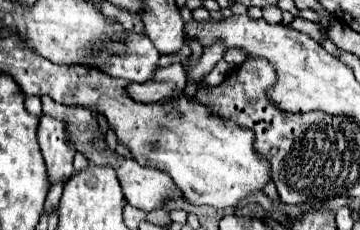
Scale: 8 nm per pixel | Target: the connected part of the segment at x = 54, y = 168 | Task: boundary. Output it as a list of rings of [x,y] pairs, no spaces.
[[[43,115],[37,135],[51,185],[59,181],[61,183],[69,181],[75,173],[73,171],[75,149],[69,143],[65,143],[65,125],[61,125],[61,121],[53,121],[51,117]]]

